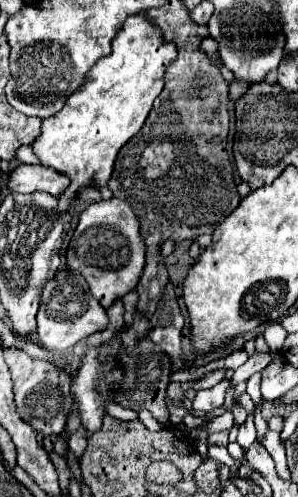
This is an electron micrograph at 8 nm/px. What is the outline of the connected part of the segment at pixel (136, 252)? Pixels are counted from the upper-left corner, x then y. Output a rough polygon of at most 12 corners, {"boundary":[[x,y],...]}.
{"boundary":[[119,198],[89,204],[67,262],[111,308],[145,266],[141,224]]}

